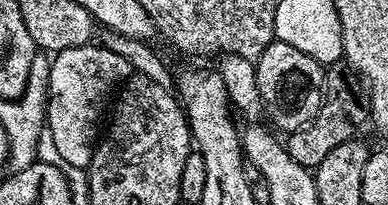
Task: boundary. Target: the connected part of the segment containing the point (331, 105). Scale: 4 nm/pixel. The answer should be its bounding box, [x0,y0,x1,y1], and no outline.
[283,59,370,171]

